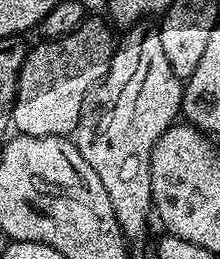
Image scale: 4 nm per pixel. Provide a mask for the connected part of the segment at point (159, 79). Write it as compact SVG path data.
M153 23L131 24L121 33L108 66L108 74L94 85L82 103L82 113L72 133L74 145L80 154L84 154L84 162L96 170L104 190L108 190L108 198L112 198L112 210L116 210L116 222L120 222L122 232L130 242L144 239L150 216L152 220L152 150L171 124L179 119L184 91L184 81L174 73L168 62L168 54L164 54L164 42L160 40L158 28L150 24Z

